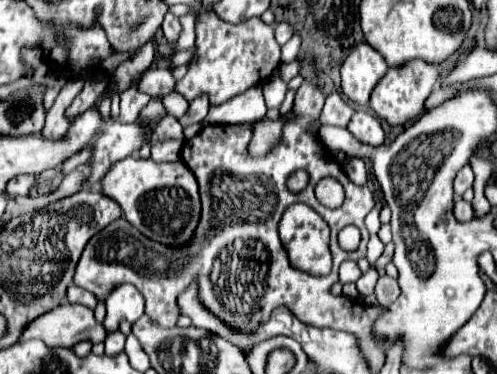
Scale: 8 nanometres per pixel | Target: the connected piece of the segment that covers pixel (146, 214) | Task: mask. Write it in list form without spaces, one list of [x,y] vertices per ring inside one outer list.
[[[125,157],[111,165],[101,181],[105,197],[119,203],[125,219],[139,229],[147,239],[167,247],[183,247],[195,233],[201,219],[199,187],[183,161],[155,163],[153,159]]]

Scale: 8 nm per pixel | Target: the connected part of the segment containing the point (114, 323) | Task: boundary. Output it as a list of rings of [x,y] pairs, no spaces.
[[[123,283],[121,287],[117,287],[107,297],[105,305],[107,305],[107,317],[103,325],[107,331],[117,331],[119,321],[135,323],[145,313],[145,299],[131,283]]]

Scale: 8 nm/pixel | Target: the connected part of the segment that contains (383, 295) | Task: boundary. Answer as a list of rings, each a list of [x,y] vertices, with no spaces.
[[[381,277],[379,281],[377,281],[377,287],[375,287],[375,297],[377,297],[377,301],[385,307],[387,303],[393,303],[397,297],[399,297],[399,285],[397,285],[397,281],[395,279],[391,279],[391,277]]]

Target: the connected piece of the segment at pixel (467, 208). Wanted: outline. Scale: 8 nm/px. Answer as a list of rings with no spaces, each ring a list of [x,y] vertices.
[[[457,197],[455,205],[453,205],[453,215],[457,221],[471,221],[473,219],[473,211],[471,211],[471,203],[463,201]]]

